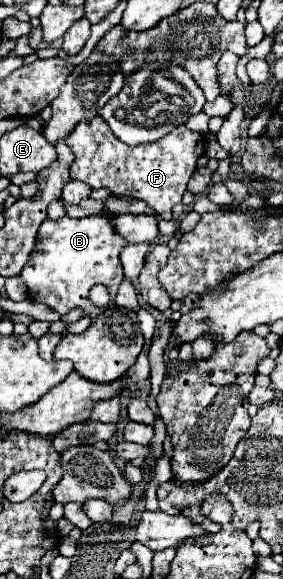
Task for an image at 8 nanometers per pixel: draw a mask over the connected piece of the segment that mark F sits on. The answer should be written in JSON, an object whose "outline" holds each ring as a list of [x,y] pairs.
{"outline":[[[101,115],[91,121],[81,121],[71,135],[65,139],[69,149],[75,155],[71,163],[71,179],[87,183],[91,189],[107,187],[113,195],[133,195],[149,203],[163,219],[171,219],[171,209],[177,205],[187,189],[197,159],[205,151],[205,137],[201,133],[189,131],[185,125],[175,127],[167,137],[143,143],[143,145],[125,145],[121,143]]]}

